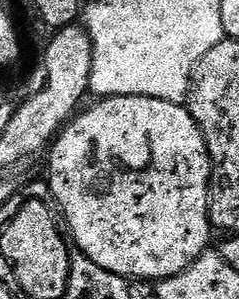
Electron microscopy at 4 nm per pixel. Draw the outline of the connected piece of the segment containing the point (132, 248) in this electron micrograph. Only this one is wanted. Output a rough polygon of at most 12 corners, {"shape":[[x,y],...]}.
{"shape":[[99,98],[48,147],[72,242],[125,279],[211,246],[181,103]]}

